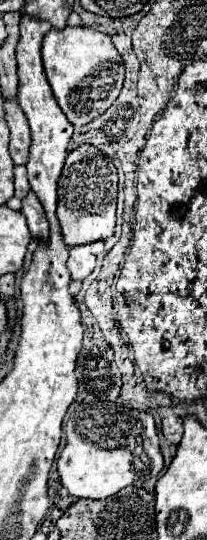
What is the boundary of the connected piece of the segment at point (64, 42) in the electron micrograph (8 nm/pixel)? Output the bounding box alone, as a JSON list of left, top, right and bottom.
[43,27,125,127]

